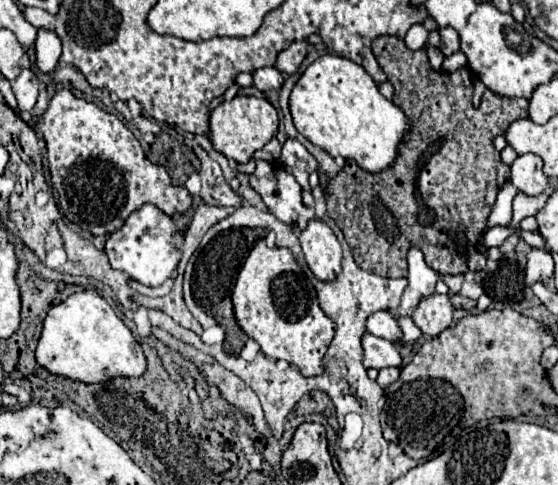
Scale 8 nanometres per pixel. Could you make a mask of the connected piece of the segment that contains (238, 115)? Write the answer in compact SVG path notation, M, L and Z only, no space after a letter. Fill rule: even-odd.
M236 96L230 102L222 102L210 116L210 132L214 138L214 148L222 152L228 160L246 164L256 150L260 150L278 130L278 112L266 98Z

